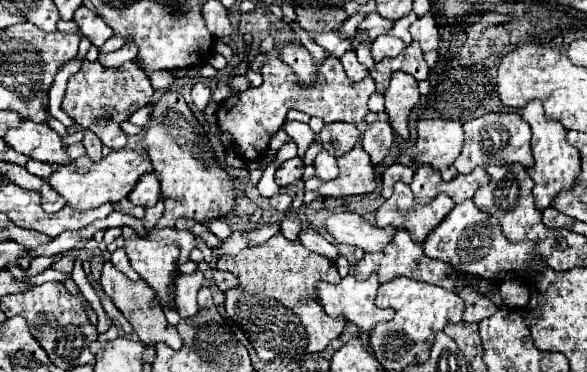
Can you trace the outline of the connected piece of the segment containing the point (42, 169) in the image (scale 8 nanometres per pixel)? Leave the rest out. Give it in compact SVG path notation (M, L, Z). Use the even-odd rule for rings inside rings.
M28 160L26 170L28 170L30 174L34 174L34 176L48 178L50 174L54 174L54 172L58 170L58 164L46 164L46 162L42 164L42 162L38 162L38 160Z

